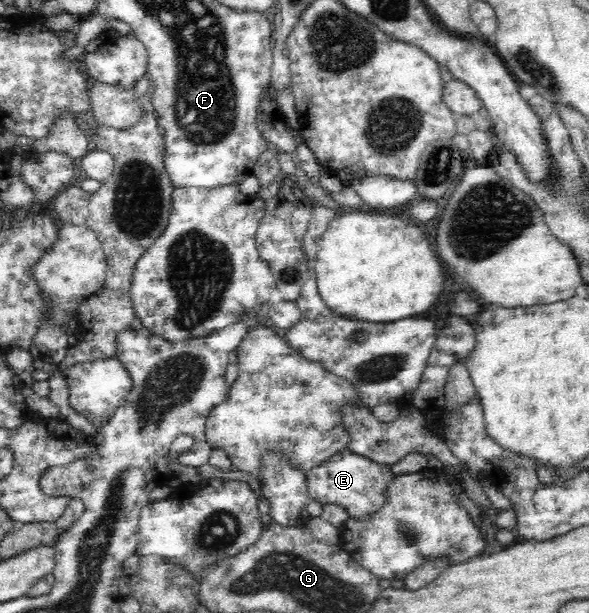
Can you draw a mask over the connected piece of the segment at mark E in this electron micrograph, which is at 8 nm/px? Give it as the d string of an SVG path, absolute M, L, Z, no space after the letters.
M347 448L327 458L327 461L314 465L306 474L311 500L319 501L321 504L343 505L349 510L351 517L374 512L384 498L382 493L386 483L395 475L390 466L379 465L366 457L351 453Z

